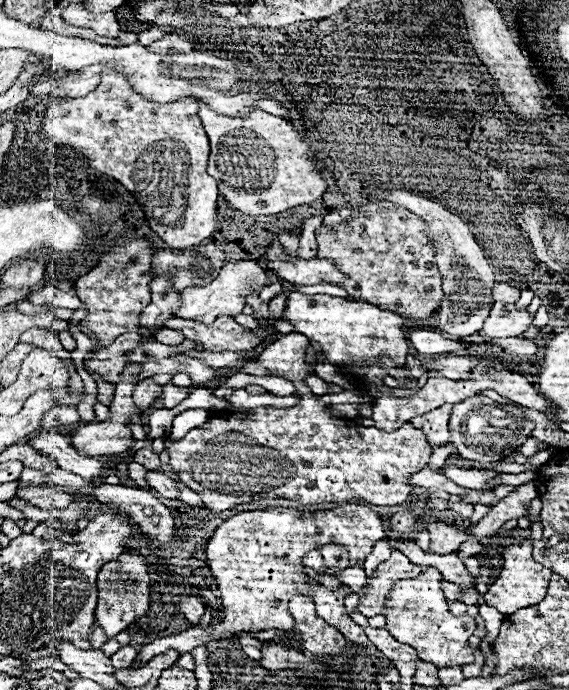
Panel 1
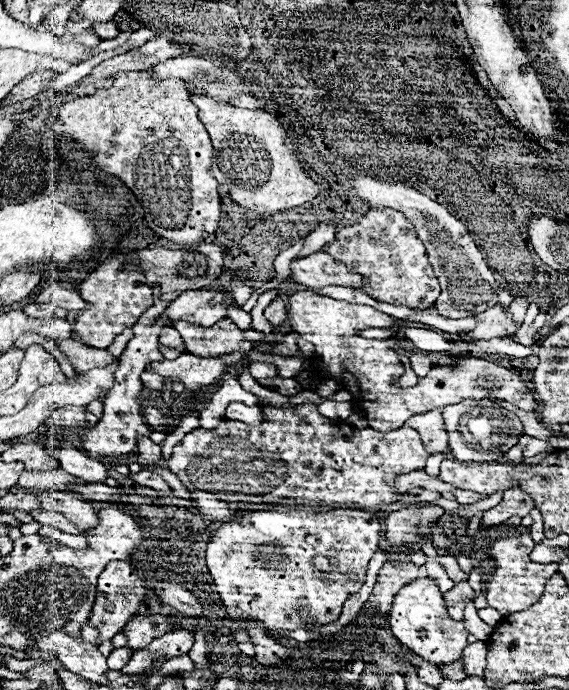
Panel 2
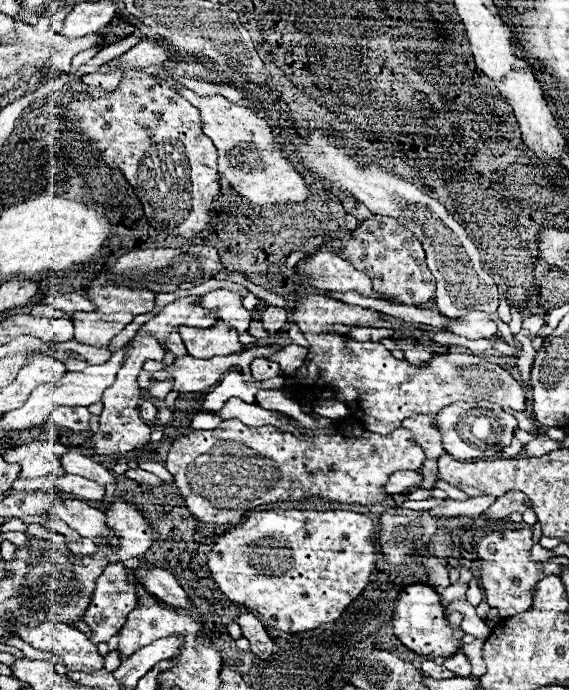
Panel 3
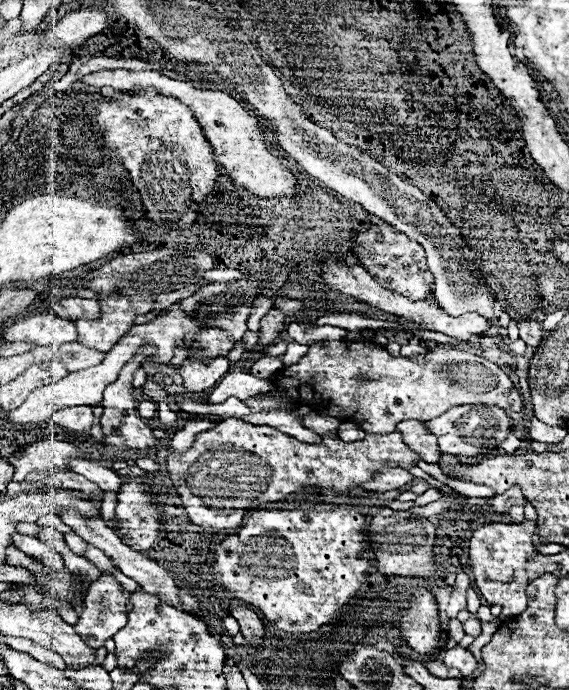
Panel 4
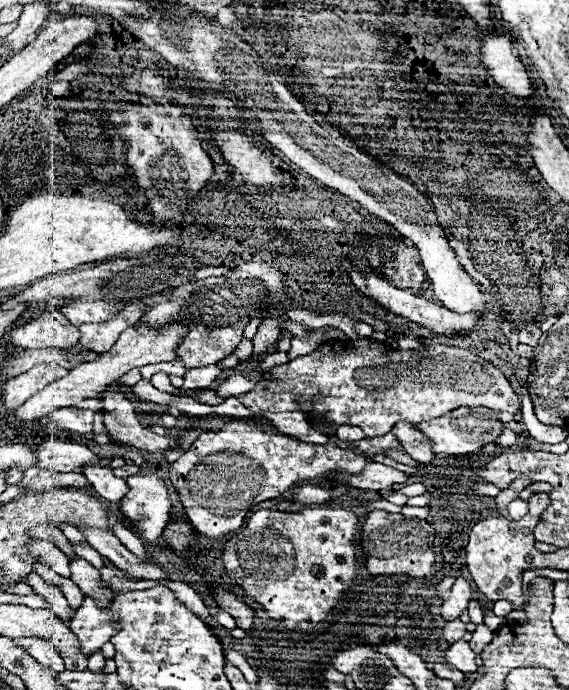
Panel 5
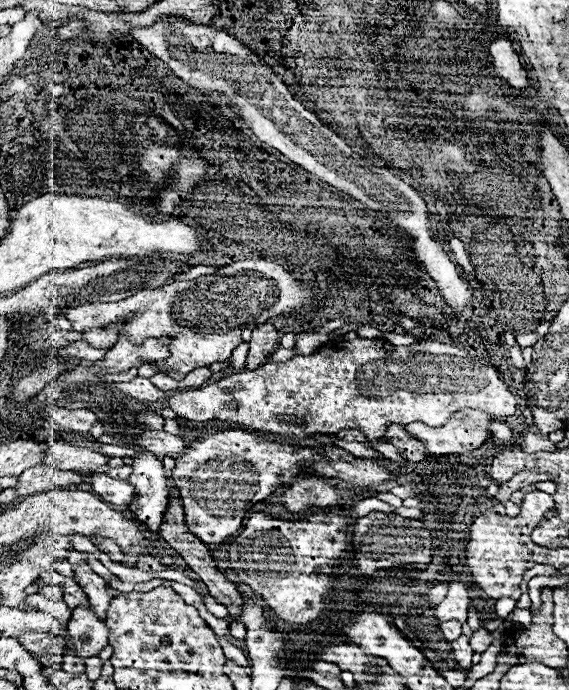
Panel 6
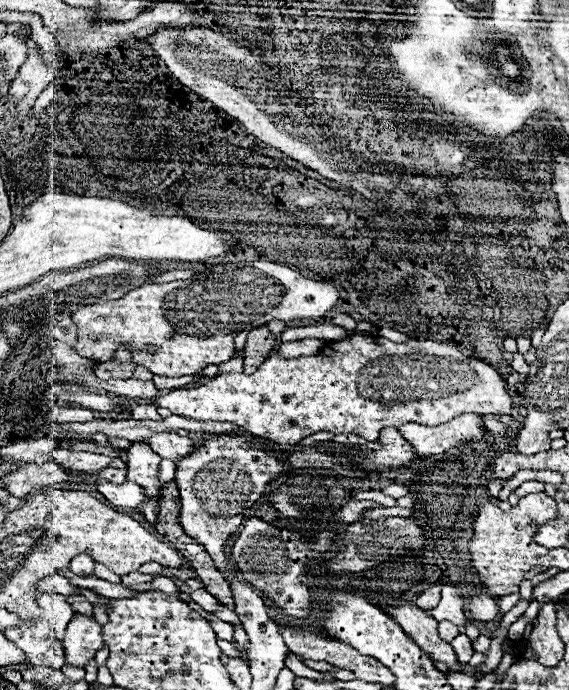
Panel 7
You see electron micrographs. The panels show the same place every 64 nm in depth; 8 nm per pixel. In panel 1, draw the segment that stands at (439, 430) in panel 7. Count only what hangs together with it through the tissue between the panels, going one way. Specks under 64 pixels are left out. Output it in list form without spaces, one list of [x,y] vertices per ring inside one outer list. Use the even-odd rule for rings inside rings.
[[[472,396],[464,402],[458,402],[450,416],[450,434],[452,442],[458,448],[458,454],[466,460],[476,462],[500,462],[512,452],[516,452],[534,430],[534,422],[524,418],[524,408],[514,404],[498,404],[486,396]]]

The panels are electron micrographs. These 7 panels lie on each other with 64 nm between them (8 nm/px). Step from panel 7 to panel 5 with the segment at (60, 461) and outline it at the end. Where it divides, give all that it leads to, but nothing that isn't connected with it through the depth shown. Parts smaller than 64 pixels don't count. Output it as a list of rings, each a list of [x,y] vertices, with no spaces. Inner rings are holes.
[[[50,438],[34,448],[36,466],[52,468],[56,472],[80,472],[80,466],[94,466],[98,458],[80,444]]]

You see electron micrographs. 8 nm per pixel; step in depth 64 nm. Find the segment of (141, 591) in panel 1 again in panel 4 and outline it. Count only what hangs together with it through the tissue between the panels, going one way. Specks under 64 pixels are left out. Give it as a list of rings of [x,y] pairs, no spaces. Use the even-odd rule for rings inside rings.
[[[110,572],[102,574],[96,582],[90,584],[90,590],[86,594],[86,600],[84,600],[84,606],[82,606],[82,612],[80,612],[80,620],[76,624],[76,632],[84,634],[84,640],[88,642],[88,646],[100,648],[120,628],[126,626],[126,614],[128,614],[128,610],[132,610],[130,594],[132,592],[124,590],[124,586],[120,582],[116,582],[116,578]]]

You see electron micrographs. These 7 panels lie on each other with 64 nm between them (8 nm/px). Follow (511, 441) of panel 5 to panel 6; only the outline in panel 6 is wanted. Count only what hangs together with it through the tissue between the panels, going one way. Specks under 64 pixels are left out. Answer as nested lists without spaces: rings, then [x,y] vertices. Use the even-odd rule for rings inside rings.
[[[494,420],[490,429],[492,430],[492,436],[503,442],[508,442],[512,438],[512,431],[505,423]]]

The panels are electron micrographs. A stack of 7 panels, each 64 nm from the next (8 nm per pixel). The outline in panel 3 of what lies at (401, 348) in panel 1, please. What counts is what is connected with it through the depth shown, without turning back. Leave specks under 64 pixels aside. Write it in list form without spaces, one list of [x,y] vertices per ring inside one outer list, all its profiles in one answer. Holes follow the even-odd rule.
[[[298,296],[292,310],[292,322],[298,328],[304,328],[310,352],[296,376],[290,378],[290,394],[298,398],[302,394],[332,388],[334,396],[350,408],[352,416],[368,424],[364,426],[366,430],[380,434],[390,434],[404,418],[414,414],[438,414],[444,406],[454,402],[488,400],[500,406],[510,406],[512,410],[526,410],[526,388],[498,364],[474,354],[436,354],[428,364],[428,380],[424,380],[422,368],[394,358],[384,344],[352,340],[348,332],[364,320],[384,318],[376,310],[344,304],[326,296]]]

